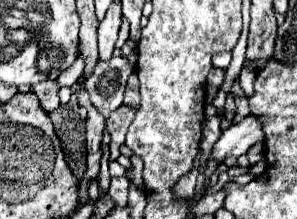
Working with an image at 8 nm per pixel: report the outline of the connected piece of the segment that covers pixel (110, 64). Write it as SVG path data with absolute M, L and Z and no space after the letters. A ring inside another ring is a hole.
M113 55L109 61L97 61L91 75L85 77L83 89L87 89L91 103L99 109L103 117L123 105L123 93L133 67L127 57Z

